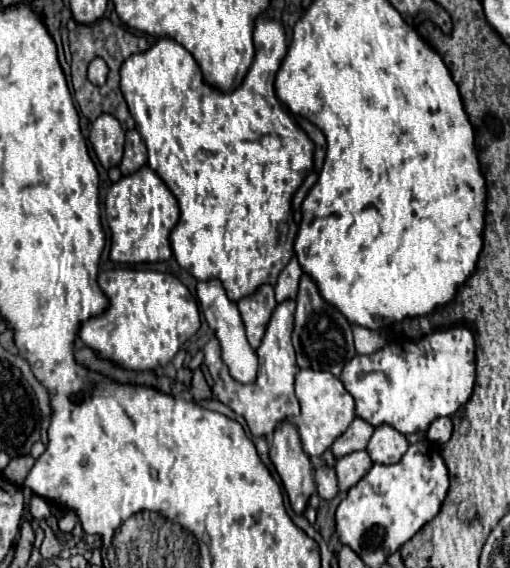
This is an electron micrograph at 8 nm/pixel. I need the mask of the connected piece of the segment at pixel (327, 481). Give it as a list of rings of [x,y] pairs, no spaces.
[[[322,466],[316,470],[316,488],[324,500],[332,500],[338,494],[338,478],[332,466]]]

